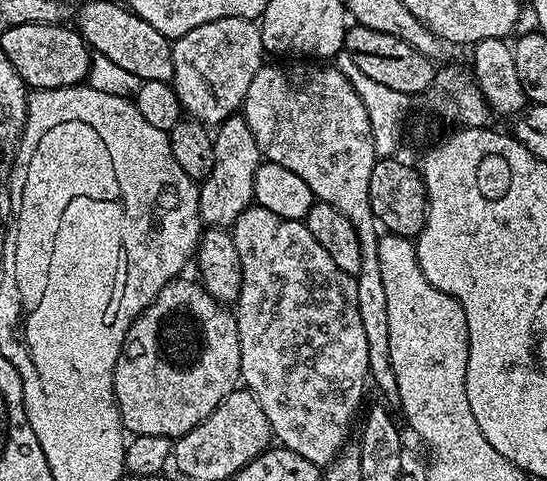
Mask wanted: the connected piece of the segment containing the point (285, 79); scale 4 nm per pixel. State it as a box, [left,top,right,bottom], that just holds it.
[240,61,400,409]

